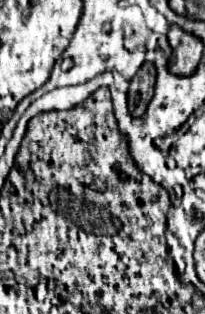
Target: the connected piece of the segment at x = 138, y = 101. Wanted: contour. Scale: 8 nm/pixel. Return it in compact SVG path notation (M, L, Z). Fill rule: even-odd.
M144 63L140 71L132 77L128 89L128 113L132 117L142 117L146 113L146 107L154 95L154 81L156 69L152 63Z

